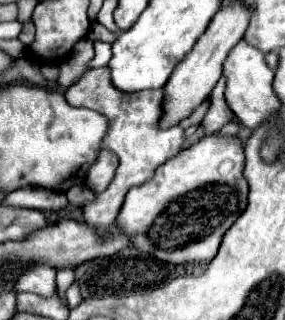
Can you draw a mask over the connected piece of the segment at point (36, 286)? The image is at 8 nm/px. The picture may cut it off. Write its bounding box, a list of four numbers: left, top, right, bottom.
[18,264,56,298]

